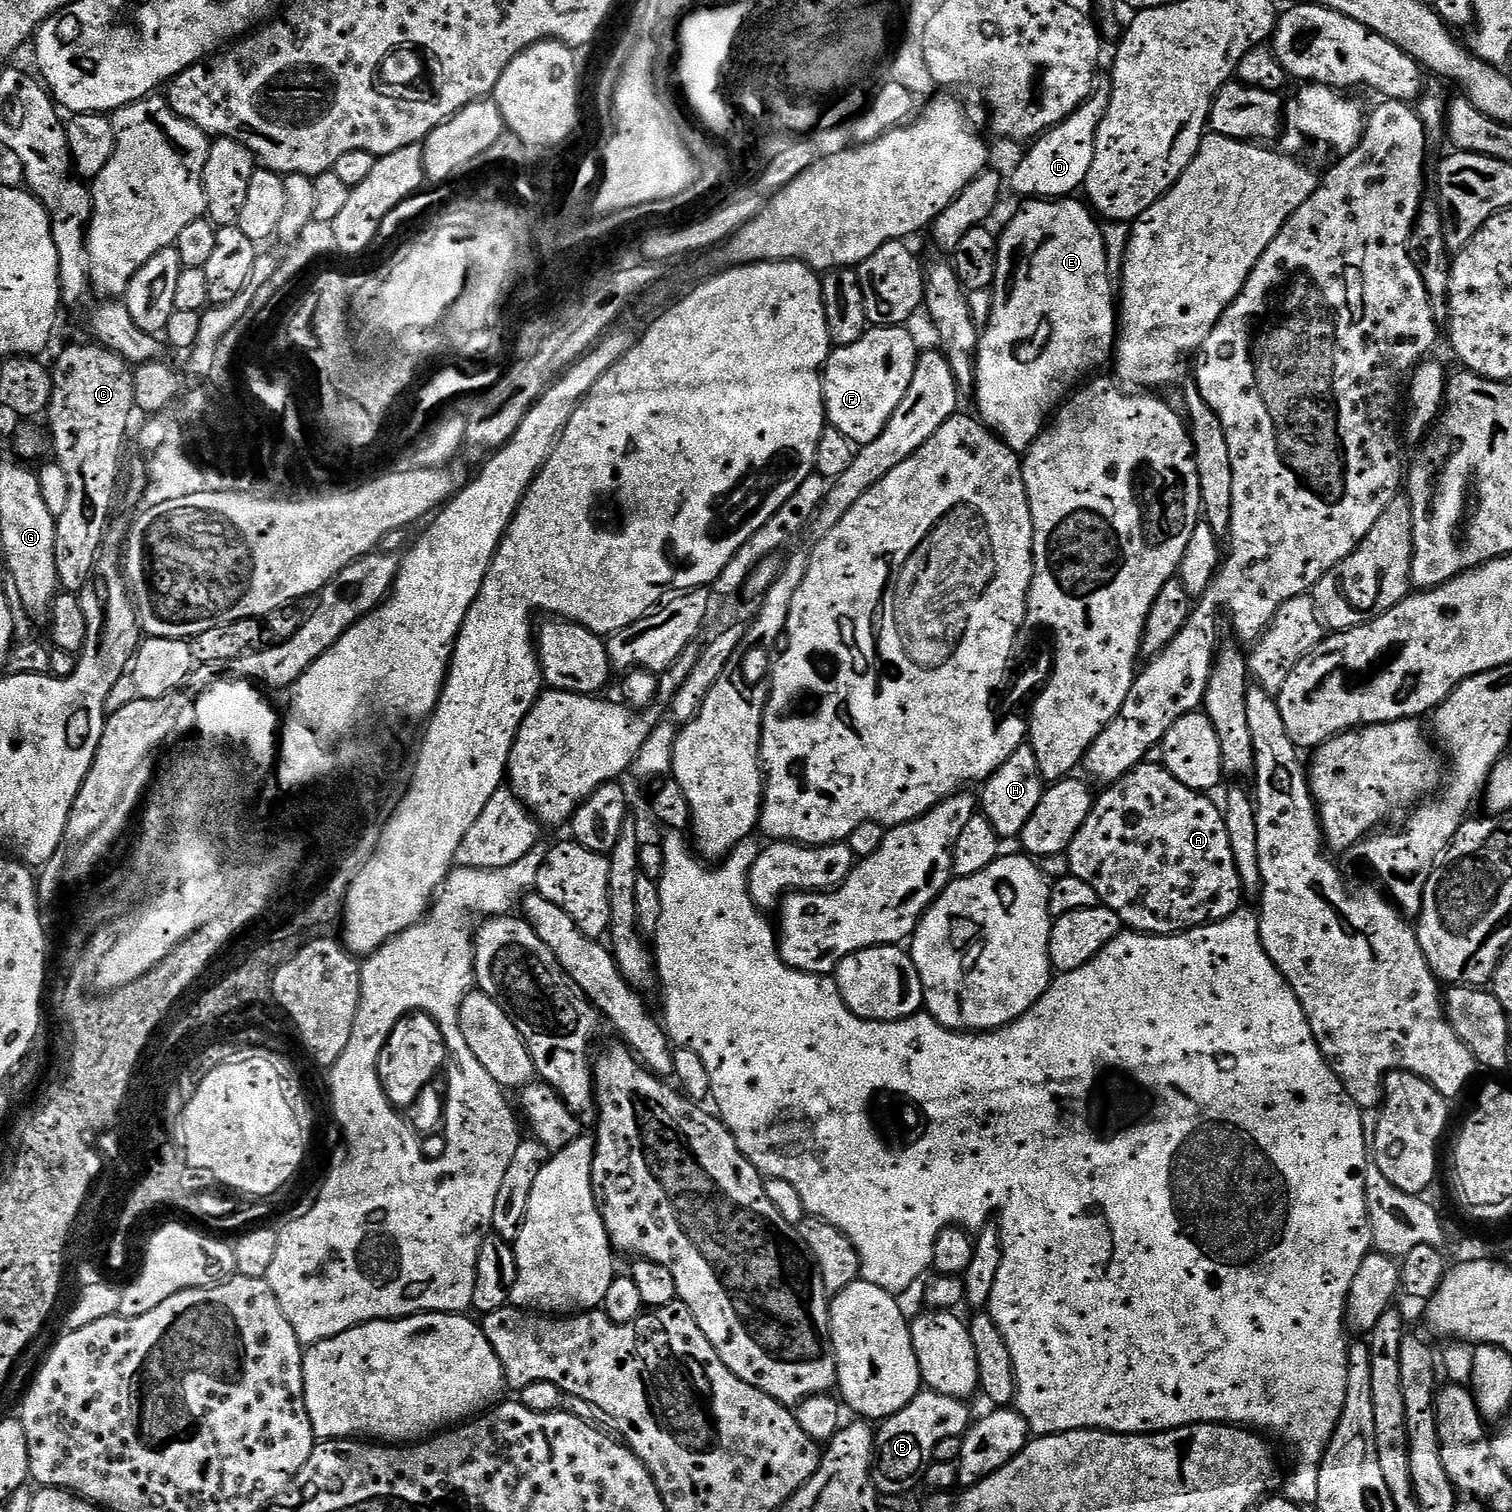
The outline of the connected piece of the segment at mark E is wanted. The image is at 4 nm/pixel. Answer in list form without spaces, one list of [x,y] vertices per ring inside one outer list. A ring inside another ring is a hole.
[[[1032,198],[1017,207],[1013,220],[1005,226],[998,236],[1000,249],[998,250],[996,282],[992,292],[988,320],[980,332],[980,344],[976,347],[976,358],[974,361],[974,369],[976,368],[976,404],[980,407],[980,412],[978,411],[979,419],[1004,441],[1007,448],[1012,449],[1017,454],[1027,453],[1034,441],[1044,431],[1050,417],[1059,409],[1065,397],[1081,381],[1091,377],[1093,373],[1100,370],[1095,370],[1095,368],[1100,368],[1107,360],[1109,363],[1113,359],[1116,347],[1116,333],[1118,331],[1118,312],[1114,307],[1114,280],[1111,280],[1113,277],[1108,269],[1107,252],[1101,227],[1099,225],[1096,226],[1096,221],[1098,220],[1094,215],[1093,209],[1087,203],[1082,202],[1082,204],[1079,204],[1076,198],[1061,198],[1059,200]]]

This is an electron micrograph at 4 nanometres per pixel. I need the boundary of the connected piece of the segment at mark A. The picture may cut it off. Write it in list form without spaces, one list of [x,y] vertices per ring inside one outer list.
[[[1147,762],[1139,764],[1134,770],[1126,773],[1118,783],[1105,787],[1101,792],[1104,793],[1101,796],[1099,793],[1095,797],[1082,830],[1078,830],[1078,834],[1074,834],[1074,842],[1070,842],[1066,853],[1067,871],[1073,876],[1082,878],[1082,882],[1087,882],[1093,888],[1094,894],[1098,894],[1101,905],[1118,914],[1120,923],[1125,929],[1146,932],[1149,936],[1175,936],[1177,932],[1189,932],[1192,928],[1201,928],[1203,924],[1225,920],[1228,916],[1235,916],[1241,911],[1241,882],[1238,878],[1238,866],[1234,866],[1234,850],[1230,850],[1230,834],[1226,834],[1226,822],[1221,805],[1217,801],[1215,804],[1211,800],[1213,798],[1211,795],[1196,792],[1190,786],[1178,782],[1178,778],[1174,778],[1174,774],[1170,774],[1167,768]]]

